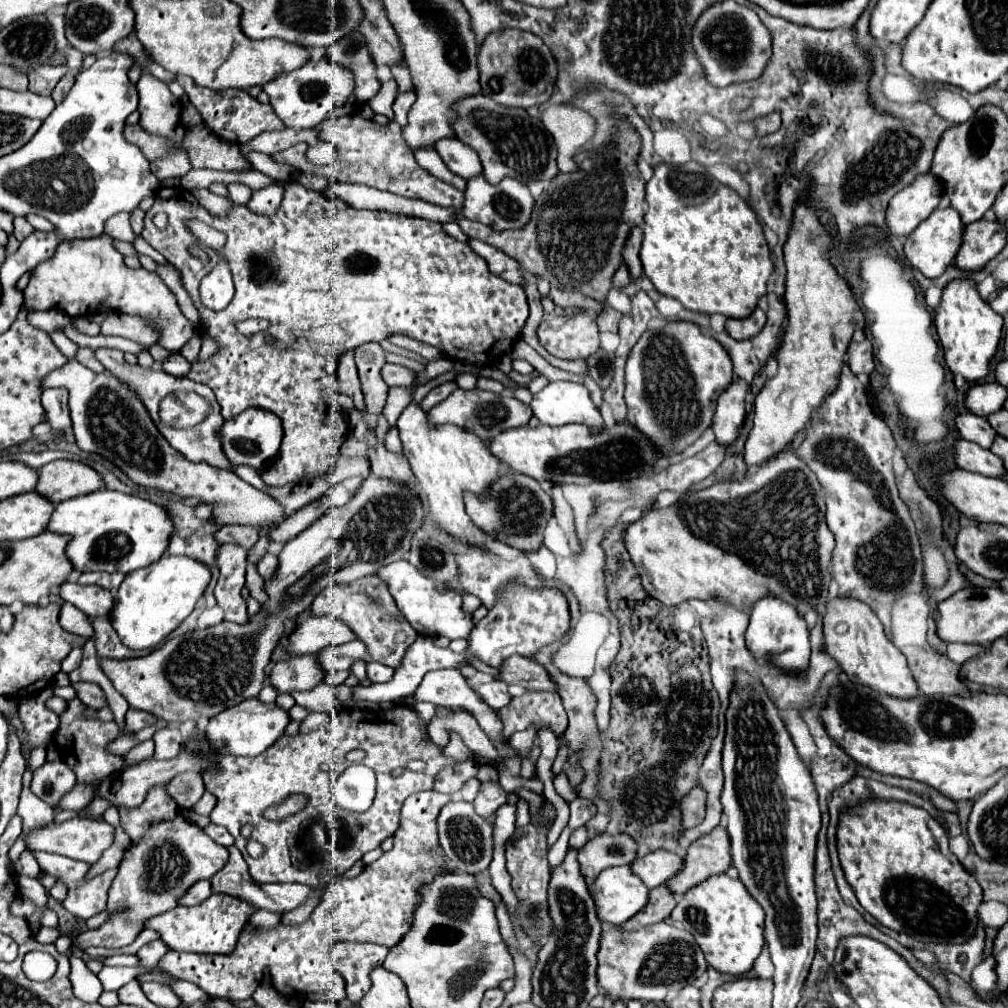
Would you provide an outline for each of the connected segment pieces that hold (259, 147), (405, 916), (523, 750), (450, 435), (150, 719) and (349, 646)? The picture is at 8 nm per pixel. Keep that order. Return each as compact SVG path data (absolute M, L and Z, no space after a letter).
M283 128L283 130L273 130L255 136L253 140L239 144L239 152L243 158L247 158L249 152L263 152L263 154L277 154L281 150L287 150L299 142L315 144L319 140L319 130L307 128L307 130L297 130L297 128Z
M425 790L425 792L417 792L417 794L411 794L411 796L409 796L409 798L405 800L405 804L403 804L403 808L401 808L401 826L399 826L399 830L397 830L397 832L395 832L395 836L393 836L393 840L395 840L395 844L393 844L393 848L391 848L389 852L385 852L385 854L383 854L383 856L381 856L379 860L375 860L373 864L369 864L369 866L365 866L365 870L363 870L363 872L361 872L361 874L359 874L357 878L351 878L351 880L345 880L345 878L341 878L341 880L335 880L333 884L329 884L329 886L325 888L325 894L323 894L323 898L321 898L321 902L319 902L319 906L317 906L317 908L313 910L313 914L311 914L311 918L309 918L309 920L307 920L305 924L301 924L301 926L281 926L281 924L279 924L279 926L275 926L273 930L269 930L269 932L263 932L263 934L257 934L257 932L253 932L253 930L251 930L251 926L245 926L245 928L243 928L245 932L243 932L243 936L239 938L239 944L237 944L237 948L235 948L235 950L233 950L233 952L231 952L229 956L203 956L203 954L181 954L181 952L173 952L173 950L169 950L169 952L167 952L167 954L165 954L165 956L163 956L161 960L159 960L159 968L161 968L161 970L165 970L165 972L169 972L171 976L177 976L177 978L183 978L183 980L189 980L189 982L195 982L195 984L197 984L199 988L203 988L203 990L205 990L205 992L207 992L209 996L213 996L213 998L221 998L221 1000L231 1000L231 1002L237 1002L237 1000L247 1000L247 998L251 998L251 994L255 992L257 986L259 986L259 983L261 982L261 978L263 978L263 968L265 968L265 966L269 966L269 972L271 972L271 984L273 984L273 988L275 988L275 990L277 990L279 994L283 994L283 996L287 1000L291 1000L291 998L293 998L293 1000L297 1000L297 1002L305 1002L305 1000L331 1000L331 1002L337 1002L337 1004L339 1004L341 1000L345 1000L345 982L343 982L343 978L341 978L341 974L337 972L337 968L333 966L333 960L331 960L331 954L330 954L330 960L329 958L327 958L327 956L329 956L329 950L331 950L331 946L333 946L333 942L373 942L373 944L381 944L381 946L385 946L385 948L393 948L393 946L395 946L395 944L397 944L397 942L399 942L399 940L403 938L403 932L407 932L407 930L411 928L411 912L413 912L413 908L415 908L415 902L419 900L419 896L417 896L417 888L419 888L419 886L421 886L423 882L429 882L429 880L431 880L431 878L433 878L435 874L441 874L443 870L447 870L447 868L449 868L449 866L447 866L447 860L445 860L445 858L443 858L443 856L441 856L441 854L439 854L437 850L433 850L433 848L437 846L437 826L435 826L435 818L437 818L437 814L439 814L439 810L441 810L441 806L443 806L443 804L447 804L449 800L451 800L451 796L449 796L449 794L441 794L441 792L435 792L435 790Z
M531 724L527 730L515 732L515 734L509 738L509 742L515 746L515 750L519 750L519 758L523 758L523 756L531 750L535 736L537 736L537 726Z
M411 402L397 420L399 436L403 442L403 454L411 464L411 470L419 482L419 488L427 494L431 518L439 520L439 526L447 530L453 538L483 546L487 534L479 530L471 518L465 514L463 492L471 490L475 494L483 494L485 488L499 476L499 460L489 454L487 444L479 440L479 436L455 424L433 424L427 412Z
M129 708L125 714L125 730L127 732L139 732L147 726L153 726L157 722L157 718L153 714L147 712L139 712L135 708Z
M359 638L339 644L339 646L329 646L319 654L319 660L327 672L331 670L349 670L357 660L367 660L367 646L359 642Z

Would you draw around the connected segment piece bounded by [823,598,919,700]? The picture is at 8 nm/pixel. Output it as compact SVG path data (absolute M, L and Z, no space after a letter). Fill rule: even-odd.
M833 598L827 602L827 614L823 618L823 624L825 624L827 652L839 662L839 666L851 678L851 682L869 686L875 692L881 692L899 700L911 700L919 696L919 686L911 670L907 668L907 658L887 640L883 632L883 624L867 604L859 600ZM841 622L845 622L849 628L847 632L837 634L835 626Z

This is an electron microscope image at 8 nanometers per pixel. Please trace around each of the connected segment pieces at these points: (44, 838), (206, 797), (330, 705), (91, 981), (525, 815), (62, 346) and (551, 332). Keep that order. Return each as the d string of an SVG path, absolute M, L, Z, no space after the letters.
M71 818L59 824L49 824L49 826L41 826L31 830L25 836L25 844L31 850L45 850L45 852L53 852L53 854L61 854L73 860L81 860L87 864L95 864L101 854L113 844L113 832L115 828L103 820L93 822L93 820L83 820L83 818Z
M205 792L203 794L203 798L191 808L193 812L197 812L197 814L201 814L201 816L209 816L211 812L213 812L213 808L215 808L215 804L217 804L217 798L215 796L211 796L209 792Z
M321 682L317 688L311 688L307 692L291 692L291 696L295 698L296 704L313 712L331 712L337 708L335 690L327 682Z
M71 956L71 974L69 974L69 982L73 986L73 994L83 1000L83 1002L97 1002L101 992L103 992L103 986L97 978L97 974L93 974L85 960L79 958L79 956Z
M519 798L517 802L517 820L515 820L515 828L523 828L525 824L531 822L531 816L529 816L529 804L525 798Z
M53 332L51 338L53 338L55 346L63 352L63 356L65 356L67 360L75 360L75 354L77 354L77 350L79 350L79 346L77 346L75 342L71 342L71 340L69 340L65 334L61 334L61 332Z
M587 312L547 316L537 336L545 350L557 358L589 358L599 348L599 330Z

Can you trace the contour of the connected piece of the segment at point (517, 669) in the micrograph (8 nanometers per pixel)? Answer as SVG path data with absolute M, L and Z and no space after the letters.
M515 656L503 662L501 678L507 684L517 684L517 686L523 686L525 690L557 692L557 684L551 680L545 666L541 666L535 660L523 658L523 656Z

